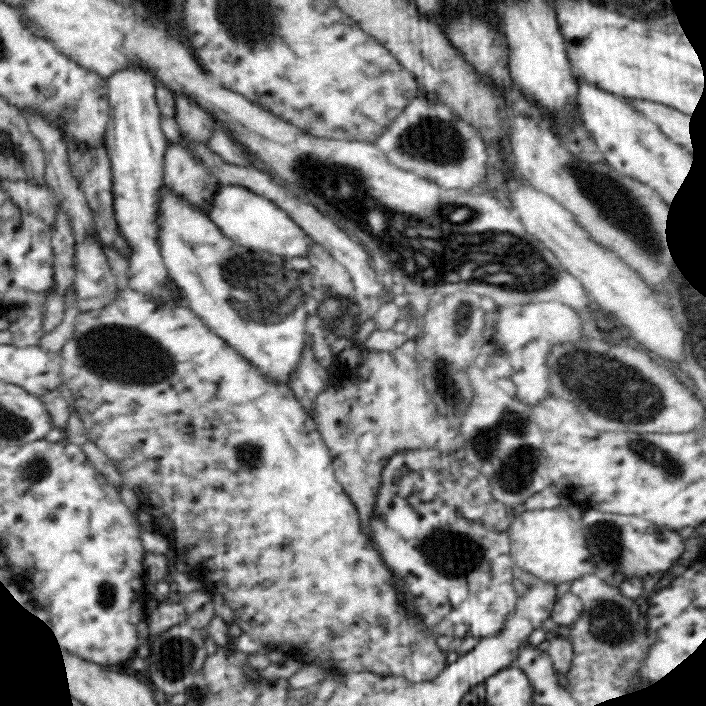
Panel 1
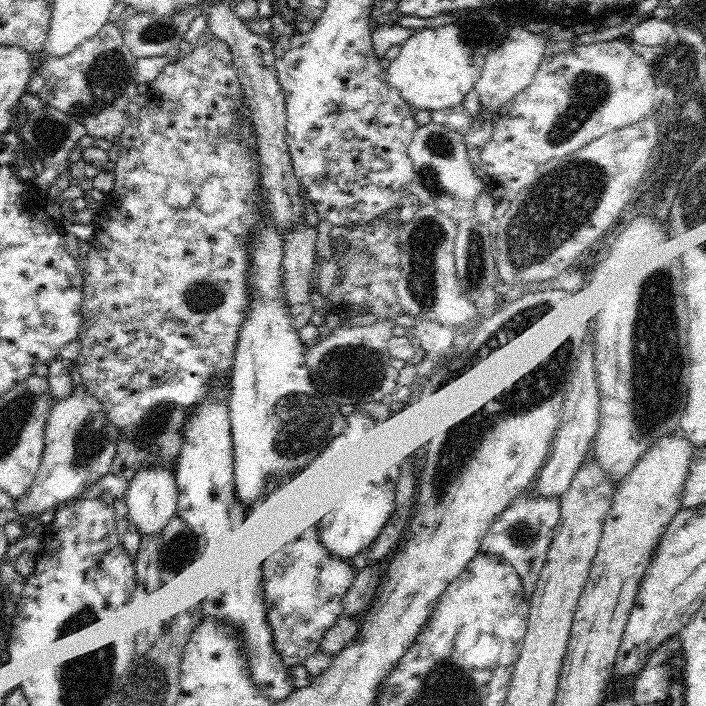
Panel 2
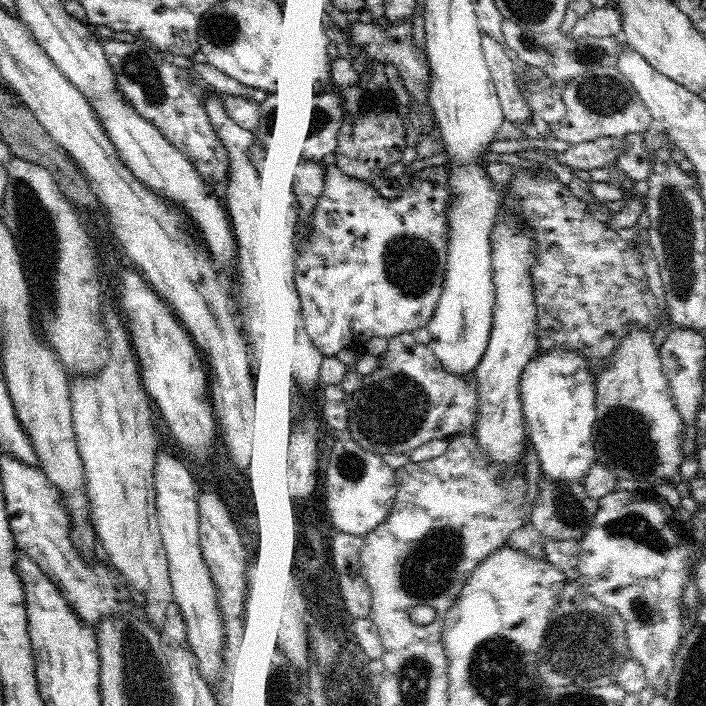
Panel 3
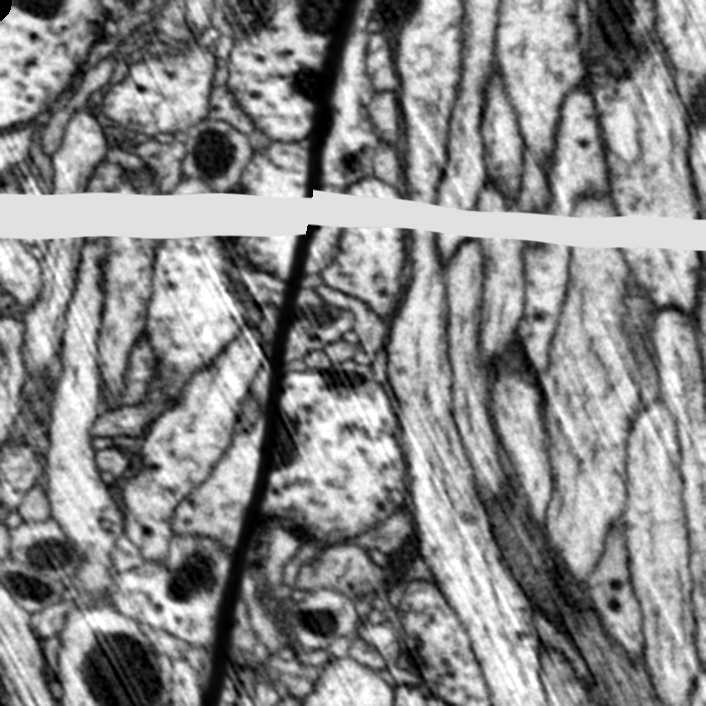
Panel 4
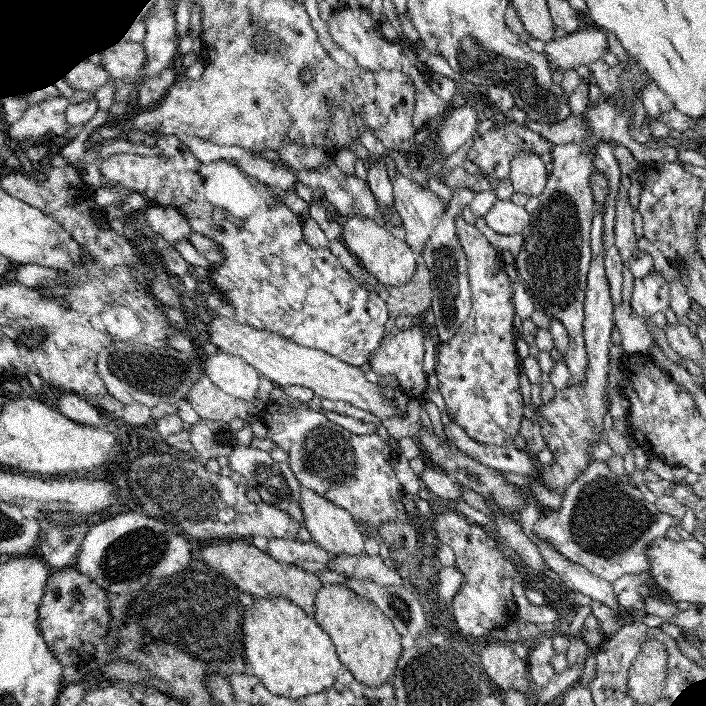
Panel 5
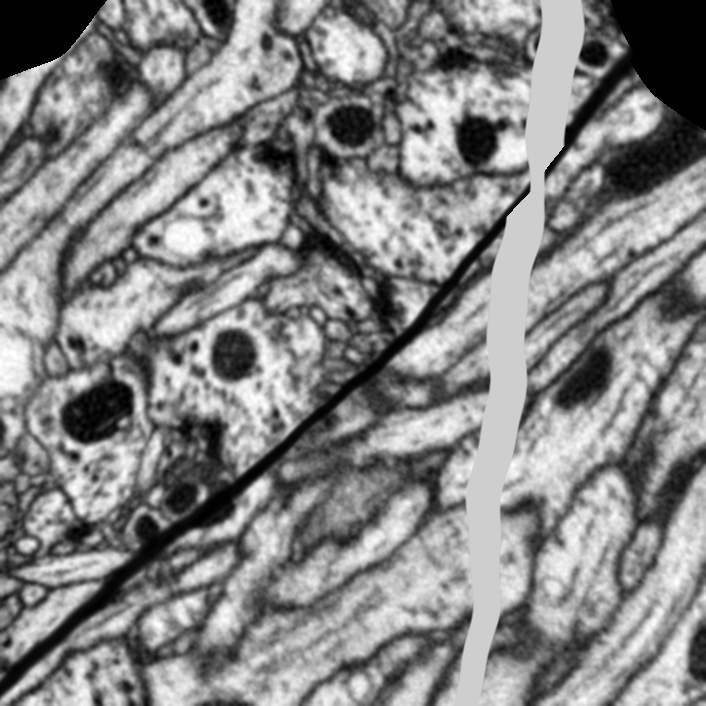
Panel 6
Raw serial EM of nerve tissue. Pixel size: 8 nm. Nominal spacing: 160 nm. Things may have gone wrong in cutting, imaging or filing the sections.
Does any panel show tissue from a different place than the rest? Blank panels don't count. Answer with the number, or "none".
5

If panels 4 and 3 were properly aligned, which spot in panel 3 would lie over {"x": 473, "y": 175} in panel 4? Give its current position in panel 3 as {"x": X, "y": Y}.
{"x": 246, "y": 547}

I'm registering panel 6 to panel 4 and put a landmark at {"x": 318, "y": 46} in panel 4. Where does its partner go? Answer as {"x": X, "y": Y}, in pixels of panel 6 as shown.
{"x": 512, "y": 115}

